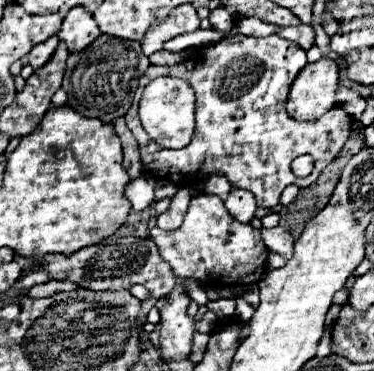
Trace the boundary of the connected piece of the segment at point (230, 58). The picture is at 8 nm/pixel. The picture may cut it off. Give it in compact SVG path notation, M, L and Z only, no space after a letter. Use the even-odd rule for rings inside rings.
M239 34L223 38L213 46L197 48L183 62L171 68L151 66L139 78L135 100L125 114L127 126L139 142L145 170L155 178L173 182L175 186L193 186L211 174L223 174L233 188L251 190L263 208L277 206L281 192L289 184L301 188L313 184L323 168L341 152L343 144L351 136L353 120L341 106L333 106L319 120L311 122L299 122L287 114L285 106L289 88L305 64L305 50L295 42L275 34L267 38L247 38ZM165 74L187 80L195 90L197 126L191 142L179 150L153 150L141 124L133 124L133 120L137 122L137 104L143 88L153 78ZM301 154L315 154L315 168L307 178L297 178L291 172L291 162Z

